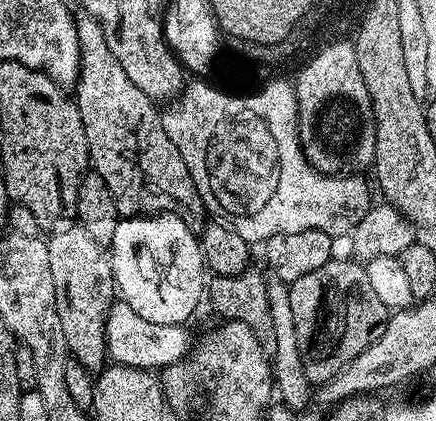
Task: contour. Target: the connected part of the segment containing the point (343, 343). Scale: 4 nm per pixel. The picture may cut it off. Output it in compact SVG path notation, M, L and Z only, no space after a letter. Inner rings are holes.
M333 258L318 270L297 278L289 287L289 307L293 310L293 326L297 326L297 350L301 350L301 362L312 385L333 378L361 350L381 338L389 309L377 298L362 263L351 258Z

